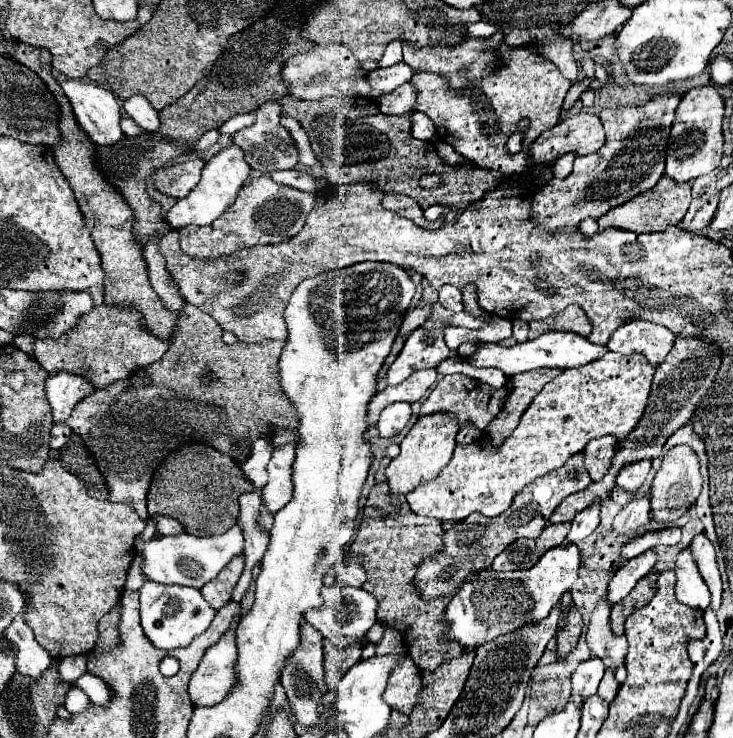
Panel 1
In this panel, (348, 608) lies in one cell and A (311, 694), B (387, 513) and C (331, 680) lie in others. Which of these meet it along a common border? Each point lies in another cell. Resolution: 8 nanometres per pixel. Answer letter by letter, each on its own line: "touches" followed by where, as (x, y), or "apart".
A: touches (314, 627)
B: touches (374, 598)
C: touches (340, 647)

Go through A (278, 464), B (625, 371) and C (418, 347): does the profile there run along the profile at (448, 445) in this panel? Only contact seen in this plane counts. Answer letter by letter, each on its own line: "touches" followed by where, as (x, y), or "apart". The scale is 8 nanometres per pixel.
A: apart
B: touches (436, 475)
C: apart

